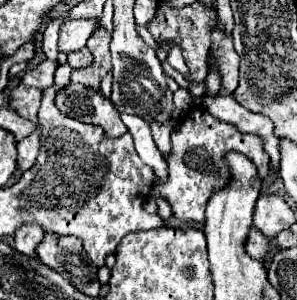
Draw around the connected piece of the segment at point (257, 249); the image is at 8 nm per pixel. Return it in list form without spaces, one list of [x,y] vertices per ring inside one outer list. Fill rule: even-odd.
[[[252,227],[248,241],[246,241],[246,251],[252,259],[264,263],[266,257],[270,255],[270,251],[272,251],[272,241],[262,231],[256,231],[256,227]]]

